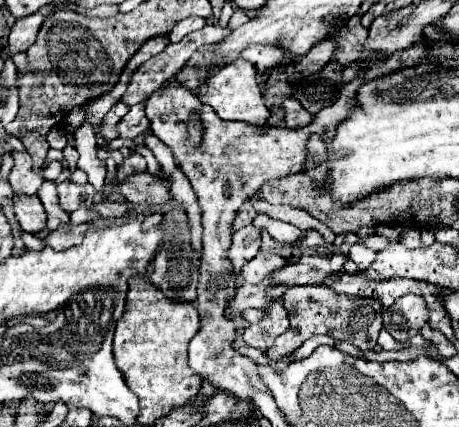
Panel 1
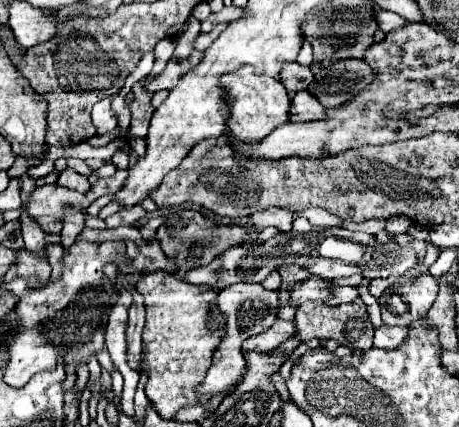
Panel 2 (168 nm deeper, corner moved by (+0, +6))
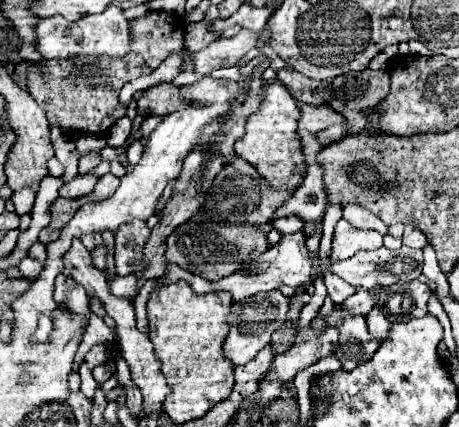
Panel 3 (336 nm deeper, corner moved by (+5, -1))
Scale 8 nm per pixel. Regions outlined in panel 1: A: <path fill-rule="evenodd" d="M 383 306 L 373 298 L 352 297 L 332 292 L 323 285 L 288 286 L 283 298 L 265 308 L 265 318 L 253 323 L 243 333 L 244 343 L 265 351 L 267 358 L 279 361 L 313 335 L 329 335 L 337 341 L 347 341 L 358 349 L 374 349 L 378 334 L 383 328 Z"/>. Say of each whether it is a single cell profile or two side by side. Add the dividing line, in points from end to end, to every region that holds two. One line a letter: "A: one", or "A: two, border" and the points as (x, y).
A: two, border (281, 299), (280, 301), (288, 316), (289, 326), (274, 340), (269, 349), (265, 351)

